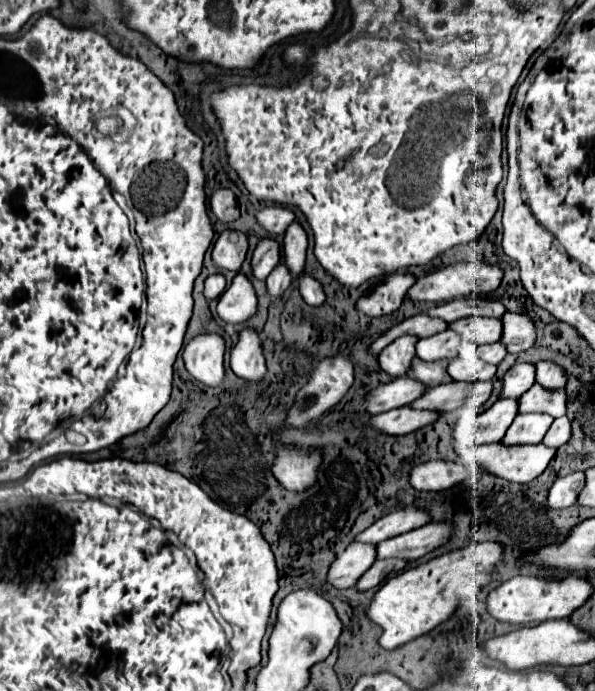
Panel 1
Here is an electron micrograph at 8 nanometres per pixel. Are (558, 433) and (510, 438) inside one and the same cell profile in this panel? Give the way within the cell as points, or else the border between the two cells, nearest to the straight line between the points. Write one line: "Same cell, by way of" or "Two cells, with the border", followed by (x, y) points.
Two cells, with the border (542, 443), (543, 438), (545, 437), (547, 430), (549, 430), (549, 428), (551, 427), (551, 424), (553, 423), (554, 419)

